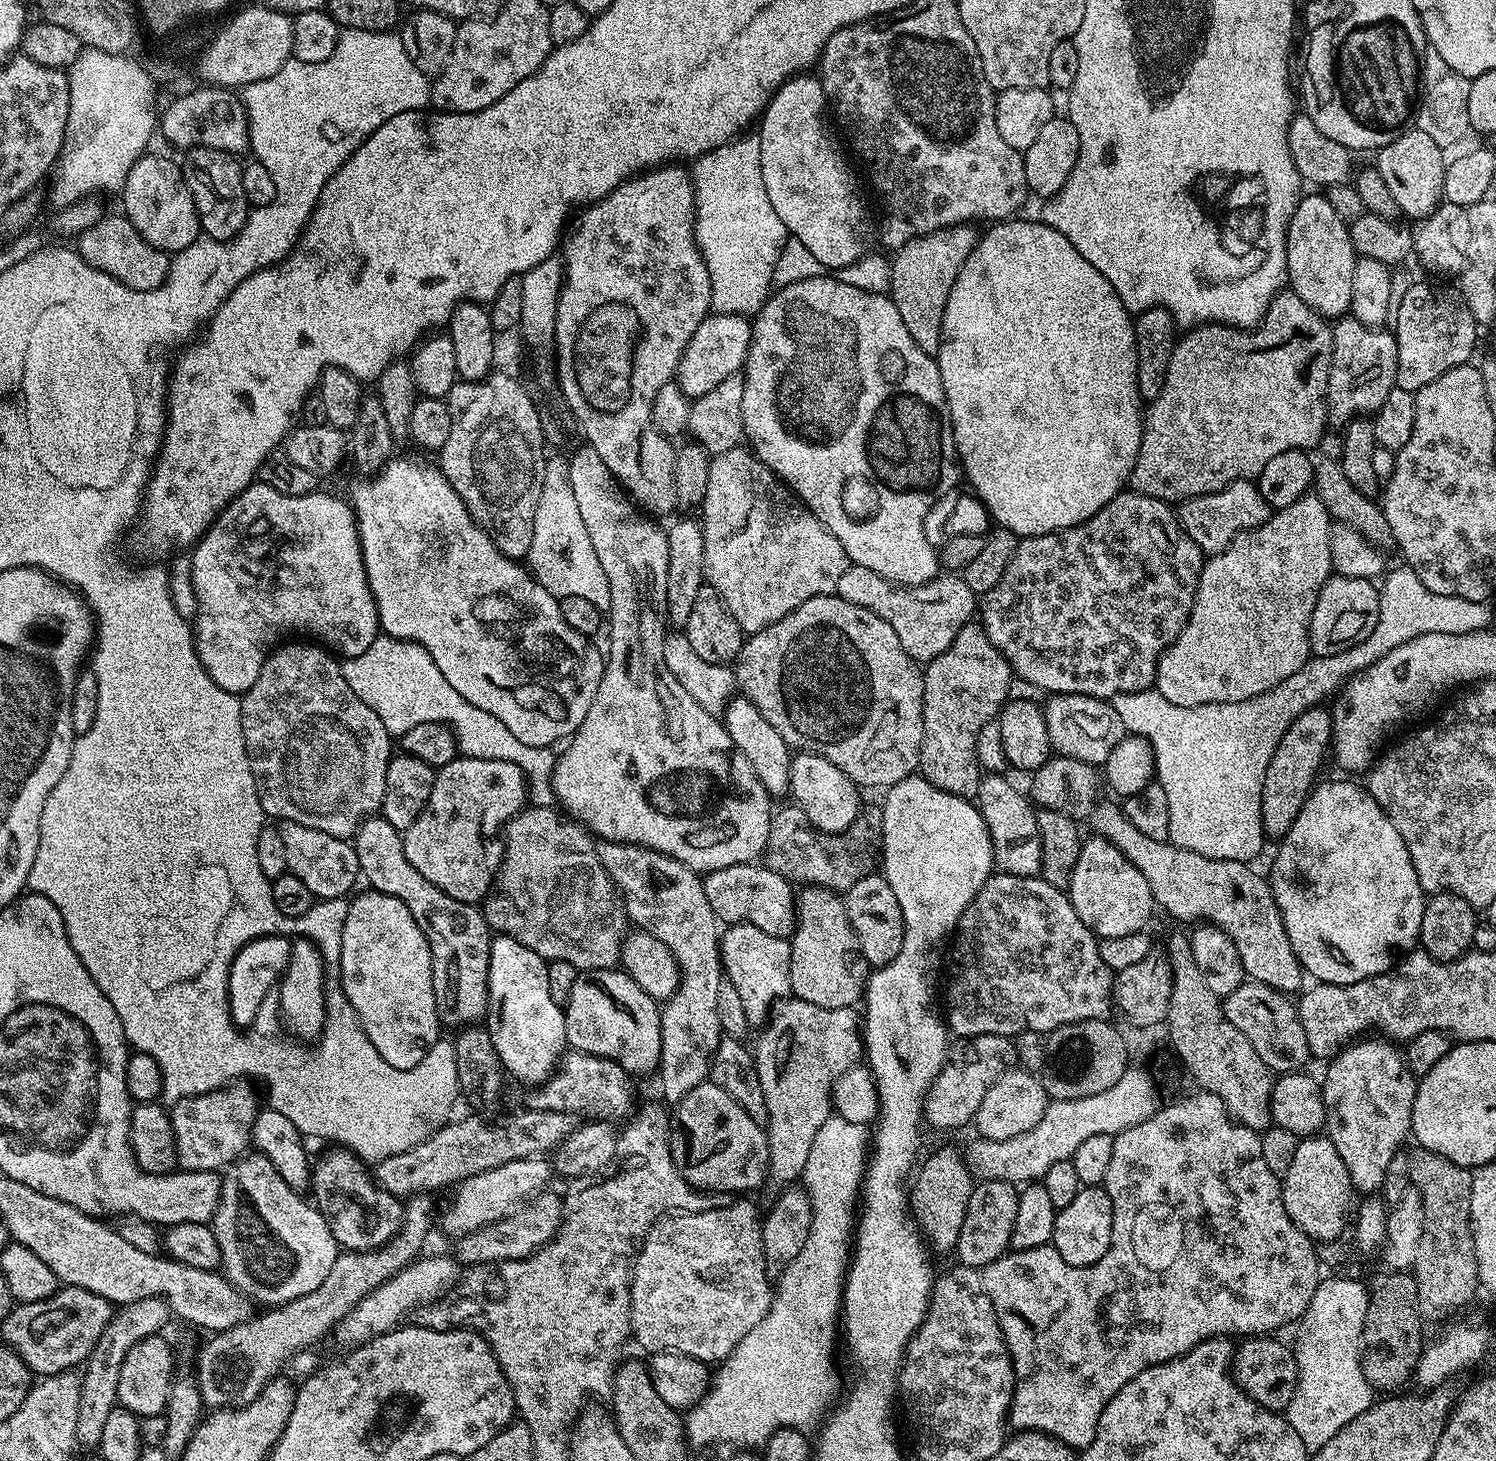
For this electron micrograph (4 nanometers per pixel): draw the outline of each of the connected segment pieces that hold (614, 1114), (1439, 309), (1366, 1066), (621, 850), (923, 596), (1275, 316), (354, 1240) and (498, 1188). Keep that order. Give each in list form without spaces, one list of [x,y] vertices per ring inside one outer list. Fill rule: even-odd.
[[[568,1050],[560,1057],[555,1072],[533,1091],[536,1093],[533,1094],[530,1104],[538,1110],[558,1110],[573,1114],[589,1112],[592,1115],[589,1117],[599,1118],[604,1122],[617,1122],[620,1119],[623,1121],[634,1108],[632,1084],[628,1080],[631,1080],[629,1073],[613,1060]]]
[[[1412,283],[1403,295],[1394,331],[1398,346],[1396,387],[1414,394],[1422,390],[1422,386],[1434,382],[1434,378],[1446,374],[1446,370],[1469,363],[1476,348],[1476,331],[1478,325],[1474,314],[1470,314],[1463,296],[1455,287]]]
[[[1360,1038],[1344,1045],[1335,1056],[1327,1061],[1328,1069],[1322,1075],[1324,1089],[1324,1105],[1326,1118],[1324,1128],[1330,1142],[1334,1142],[1334,1150],[1342,1157],[1346,1170],[1350,1170],[1350,1182],[1353,1189],[1360,1194],[1376,1194],[1380,1192],[1382,1182],[1386,1178],[1386,1166],[1390,1166],[1390,1158],[1405,1146],[1404,1139],[1409,1139],[1412,1130],[1412,1111],[1416,1097],[1417,1077],[1408,1068],[1405,1053],[1400,1052],[1395,1043],[1387,1038]]]
[[[600,840],[596,845],[598,862],[606,866],[606,874],[616,884],[620,897],[624,900],[624,910],[629,921],[637,929],[654,934],[658,942],[664,943],[674,954],[680,967],[680,985],[674,995],[663,1005],[660,1013],[660,1063],[658,1077],[664,1083],[663,1099],[669,1105],[679,1104],[682,1097],[694,1086],[705,1083],[712,1070],[712,1055],[718,1050],[722,1033],[718,1022],[718,986],[726,979],[724,962],[720,955],[721,925],[716,919],[710,902],[706,902],[706,890],[703,879],[673,856],[662,854],[658,850],[644,848],[640,844],[623,844],[613,840]]]
[[[849,563],[842,578],[838,578],[835,595],[890,622],[894,634],[898,634],[898,642],[902,642],[902,650],[917,662],[938,658],[938,654],[954,642],[958,630],[973,619],[978,608],[977,593],[972,592],[959,575],[940,574],[925,584],[895,584],[882,578],[882,574],[874,574],[874,570],[853,563]]]
[[[1290,290],[1277,292],[1264,314],[1263,320],[1255,328],[1232,328],[1228,324],[1197,324],[1187,329],[1177,339],[1174,350],[1170,354],[1170,366],[1166,366],[1166,382],[1162,386],[1162,394],[1147,405],[1143,413],[1144,433],[1138,450],[1138,458],[1134,462],[1134,470],[1130,481],[1133,492],[1141,492],[1155,500],[1165,502],[1183,502],[1193,500],[1195,496],[1205,496],[1211,492],[1220,492],[1235,480],[1255,481],[1260,471],[1274,458],[1274,454],[1282,454],[1286,450],[1312,450],[1312,447],[1324,436],[1324,428],[1328,422],[1328,375],[1332,365],[1332,324],[1325,317],[1318,315],[1298,294]]]
[[[332,1146],[320,1161],[313,1163],[310,1168],[310,1192],[316,1195],[315,1207],[320,1209],[324,1221],[330,1226],[330,1234],[334,1234],[337,1245],[349,1252],[375,1252],[383,1244],[395,1236],[404,1220],[404,1204],[401,1197],[391,1196],[388,1191],[381,1188],[366,1169],[365,1161],[361,1160],[355,1152],[348,1151],[343,1146]]]
[[[531,1156],[526,1159],[515,1159],[503,1166],[488,1168],[482,1174],[468,1176],[460,1182],[453,1191],[453,1198],[445,1208],[438,1222],[443,1230],[459,1238],[466,1233],[480,1229],[482,1225],[493,1224],[503,1217],[515,1212],[516,1209],[531,1201],[537,1194],[549,1187],[548,1175],[553,1175],[554,1169],[547,1159]]]

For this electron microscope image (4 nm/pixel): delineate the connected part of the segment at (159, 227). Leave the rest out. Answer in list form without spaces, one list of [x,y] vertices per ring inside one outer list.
[[[145,154],[134,162],[130,174],[122,189],[124,196],[123,215],[142,234],[150,246],[158,246],[158,250],[175,254],[186,250],[190,242],[199,240],[202,233],[196,207],[192,201],[190,190],[184,181],[184,170],[179,163],[167,160],[164,156]]]

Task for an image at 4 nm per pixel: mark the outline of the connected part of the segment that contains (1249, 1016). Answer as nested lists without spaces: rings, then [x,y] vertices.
[[[1245,982],[1234,990],[1234,994],[1223,997],[1224,1017],[1234,1025],[1258,1050],[1258,1058],[1266,1062],[1273,1073],[1283,1074],[1286,1072],[1298,1072],[1305,1067],[1304,1063],[1310,1060],[1306,1034],[1302,1030],[1300,1013],[1297,1005],[1292,1004],[1287,995],[1276,989],[1258,984]]]

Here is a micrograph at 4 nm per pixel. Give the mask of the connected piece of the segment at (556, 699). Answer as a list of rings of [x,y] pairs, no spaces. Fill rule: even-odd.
[[[398,456],[368,478],[372,480],[354,485],[350,495],[381,633],[421,644],[434,658],[434,666],[442,670],[442,678],[466,702],[486,710],[486,714],[494,714],[518,742],[540,750],[560,739],[571,738],[582,726],[598,694],[605,653],[562,618],[560,600],[550,595],[523,563],[511,560],[494,546],[435,463]]]

